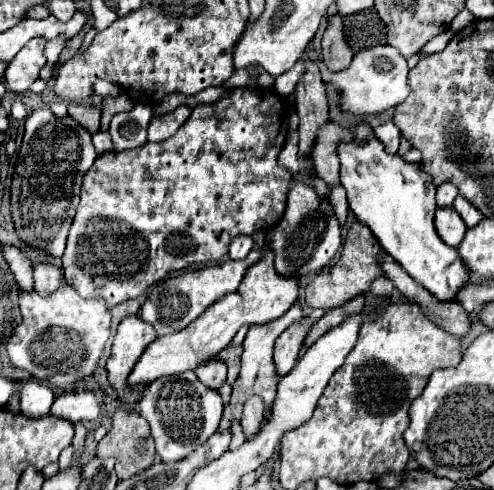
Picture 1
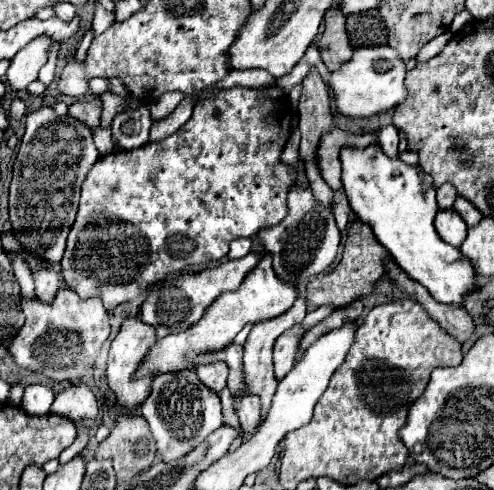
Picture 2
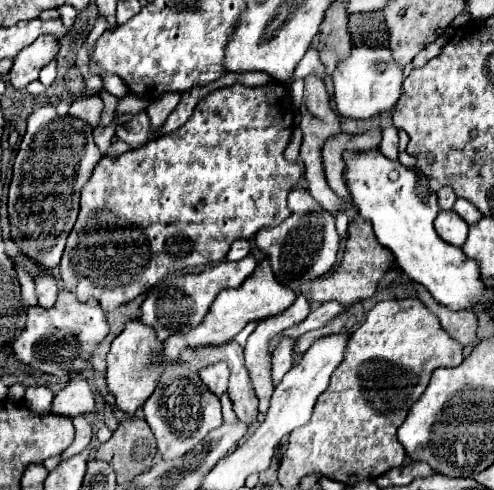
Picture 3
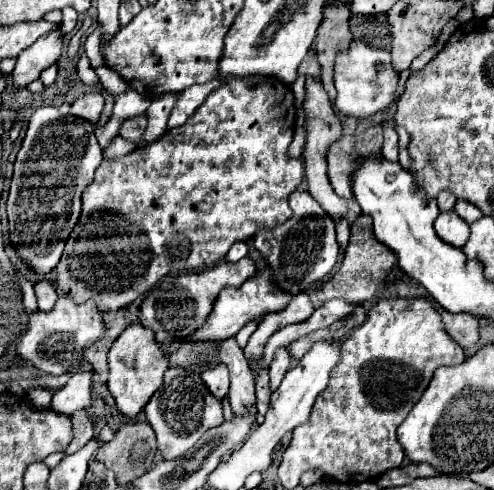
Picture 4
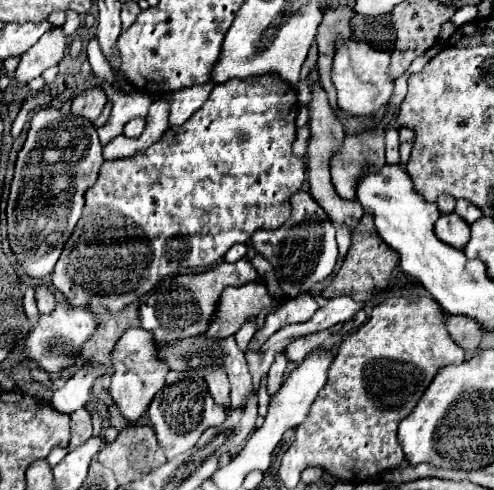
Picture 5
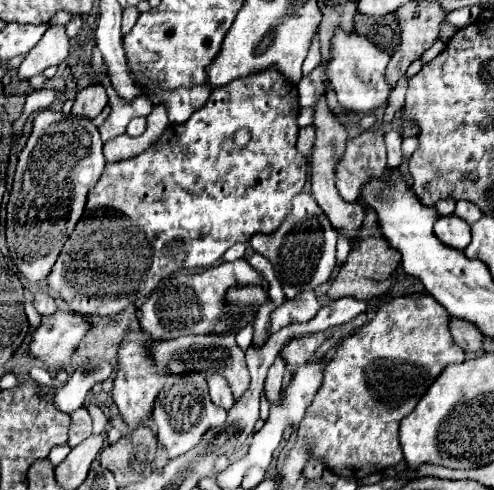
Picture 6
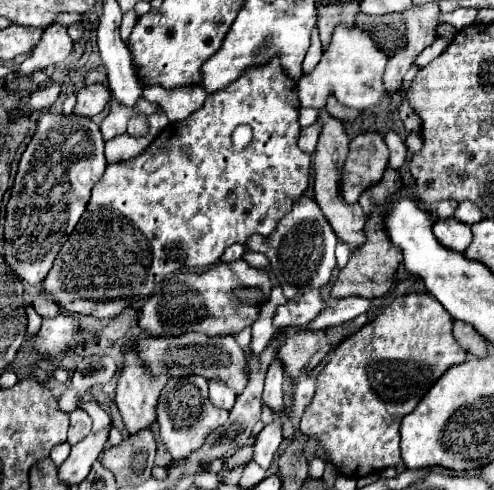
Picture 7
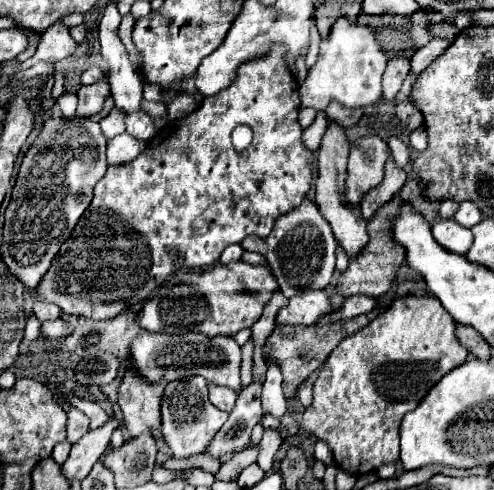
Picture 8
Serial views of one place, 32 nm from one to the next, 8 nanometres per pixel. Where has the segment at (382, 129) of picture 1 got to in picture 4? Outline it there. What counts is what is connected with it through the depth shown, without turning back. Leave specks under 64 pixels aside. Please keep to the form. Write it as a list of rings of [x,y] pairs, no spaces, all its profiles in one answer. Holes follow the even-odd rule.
[[[386,128],[386,132],[384,132],[384,148],[382,148],[382,154],[390,162],[396,162],[398,160],[398,134],[396,134],[394,128]]]

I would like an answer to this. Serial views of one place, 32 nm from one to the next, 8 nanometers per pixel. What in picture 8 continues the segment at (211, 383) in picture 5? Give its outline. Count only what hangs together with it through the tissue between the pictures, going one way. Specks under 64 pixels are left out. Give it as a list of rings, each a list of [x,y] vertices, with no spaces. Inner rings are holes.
[[[210,386],[210,402],[218,408],[218,410],[224,410],[224,412],[232,412],[234,404],[236,404],[236,392],[232,392],[230,388],[226,386]]]

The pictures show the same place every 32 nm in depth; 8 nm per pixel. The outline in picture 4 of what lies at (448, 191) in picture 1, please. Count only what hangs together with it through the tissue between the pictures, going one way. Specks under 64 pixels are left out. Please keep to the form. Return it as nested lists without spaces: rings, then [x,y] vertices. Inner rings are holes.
[[[440,192],[438,198],[436,198],[436,202],[438,202],[438,208],[440,208],[442,212],[448,212],[448,210],[454,208],[454,204],[456,204],[456,196],[452,196],[450,192]]]

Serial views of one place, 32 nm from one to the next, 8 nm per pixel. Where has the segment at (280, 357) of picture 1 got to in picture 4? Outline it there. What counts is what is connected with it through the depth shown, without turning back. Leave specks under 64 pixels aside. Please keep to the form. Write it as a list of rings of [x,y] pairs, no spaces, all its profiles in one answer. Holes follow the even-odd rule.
[[[280,348],[276,354],[274,354],[274,360],[270,364],[270,390],[274,392],[278,386],[280,386],[280,380],[284,378],[286,370],[290,368],[290,354],[288,354],[288,348]]]

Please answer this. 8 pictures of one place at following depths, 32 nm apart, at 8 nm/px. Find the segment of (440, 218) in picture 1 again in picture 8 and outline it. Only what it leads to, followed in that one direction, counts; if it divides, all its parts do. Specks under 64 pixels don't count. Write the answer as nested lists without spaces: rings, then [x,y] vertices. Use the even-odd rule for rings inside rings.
[[[438,220],[432,226],[432,236],[434,240],[448,252],[460,254],[464,256],[468,252],[468,248],[472,246],[472,232],[468,228],[462,228],[460,224],[456,224],[456,220]]]

